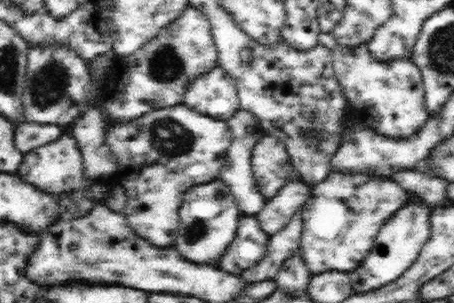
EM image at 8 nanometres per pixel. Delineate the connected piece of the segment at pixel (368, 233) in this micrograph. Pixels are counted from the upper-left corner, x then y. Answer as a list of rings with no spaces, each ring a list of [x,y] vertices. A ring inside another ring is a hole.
[[[332,172],[325,180],[315,183],[309,200],[299,211],[302,218],[299,249],[310,271],[313,274],[326,269],[356,272],[373,248],[380,228],[409,197],[410,193],[399,181],[368,174]]]

